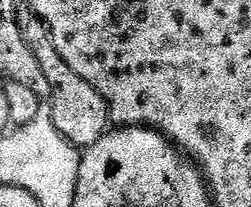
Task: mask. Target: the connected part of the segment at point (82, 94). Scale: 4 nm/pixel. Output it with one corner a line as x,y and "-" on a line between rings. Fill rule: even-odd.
35,17
29,19
29,23
27,20
23,24
24,36
28,38
28,44
32,46
32,51
38,57
52,86
54,100
56,99
56,111
54,110
56,128
78,149
90,148
110,130
108,102
94,85
78,77
78,73
74,73
74,69
70,69
70,65
62,61
58,49
54,49
54,41
46,24

